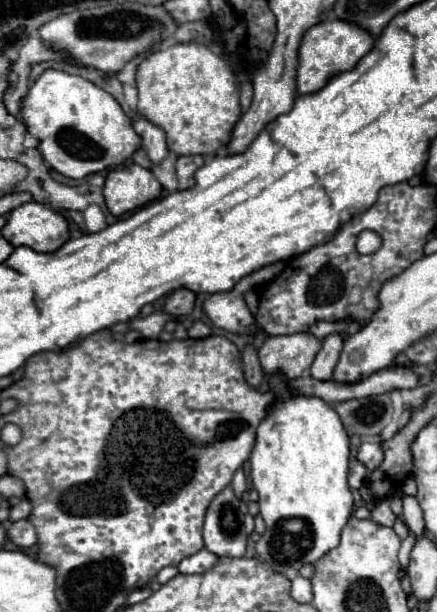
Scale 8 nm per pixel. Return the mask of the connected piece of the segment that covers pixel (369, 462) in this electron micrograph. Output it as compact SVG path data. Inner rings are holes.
M364 441L364 443L360 445L360 449L358 449L358 459L360 459L360 463L364 463L364 467L372 473L372 471L376 471L376 469L380 467L380 463L382 463L382 447L380 447L378 443L368 443L368 441Z

